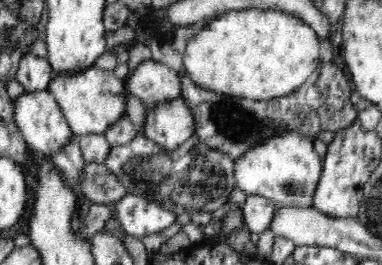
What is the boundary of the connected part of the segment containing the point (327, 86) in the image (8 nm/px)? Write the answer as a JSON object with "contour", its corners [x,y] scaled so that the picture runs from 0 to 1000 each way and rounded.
{"contour":[[[866,234],[835,242],[798,317],[777,332],[762,362],[715,385],[662,385],[654,374],[537,343],[510,328],[479,268],[471,275],[471,294],[479,381],[500,415],[510,453],[508,502],[537,551],[589,577],[613,608],[641,589],[647,566],[683,551],[688,536],[720,521],[736,498],[777,491],[777,506],[814,525],[814,536],[830,536],[840,498],[861,491],[882,502],[887,491],[914,483],[937,453],[940,423],[919,389],[924,328],[908,272]]]}

